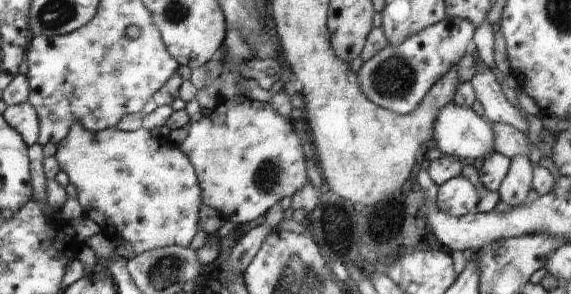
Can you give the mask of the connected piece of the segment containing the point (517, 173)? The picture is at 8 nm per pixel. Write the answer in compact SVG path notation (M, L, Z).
M527 155L513 156L511 160L511 171L497 192L505 205L515 208L524 203L527 193L532 189L533 168Z

